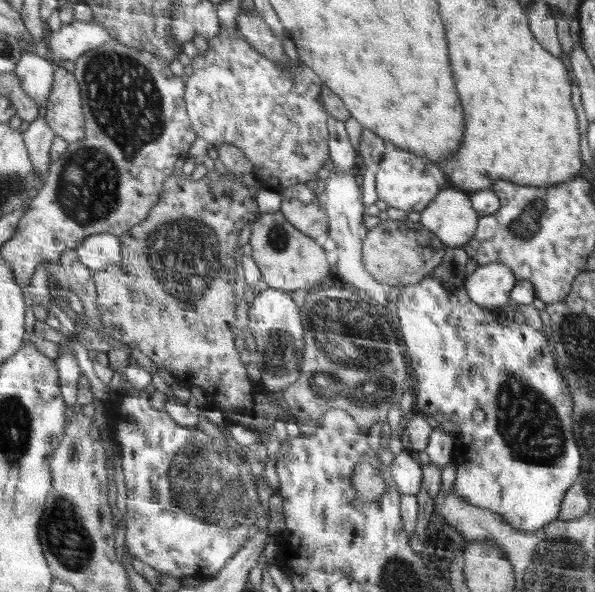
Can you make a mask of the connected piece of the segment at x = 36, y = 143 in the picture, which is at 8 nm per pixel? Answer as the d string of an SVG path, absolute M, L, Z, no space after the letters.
M46 116L39 117L35 122L32 122L25 132L32 163L37 167L43 181L49 175L51 166L48 163L52 161L51 151L57 136L54 128L48 123Z

